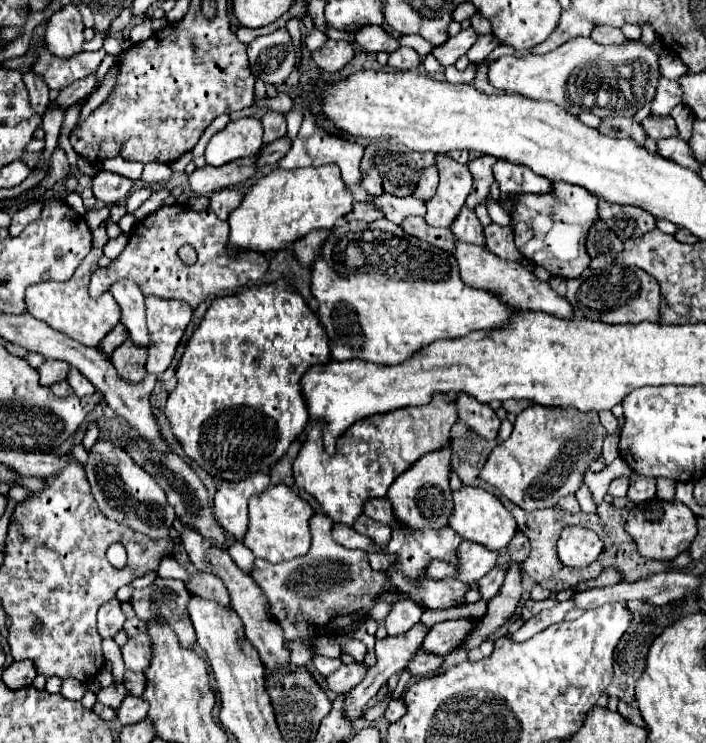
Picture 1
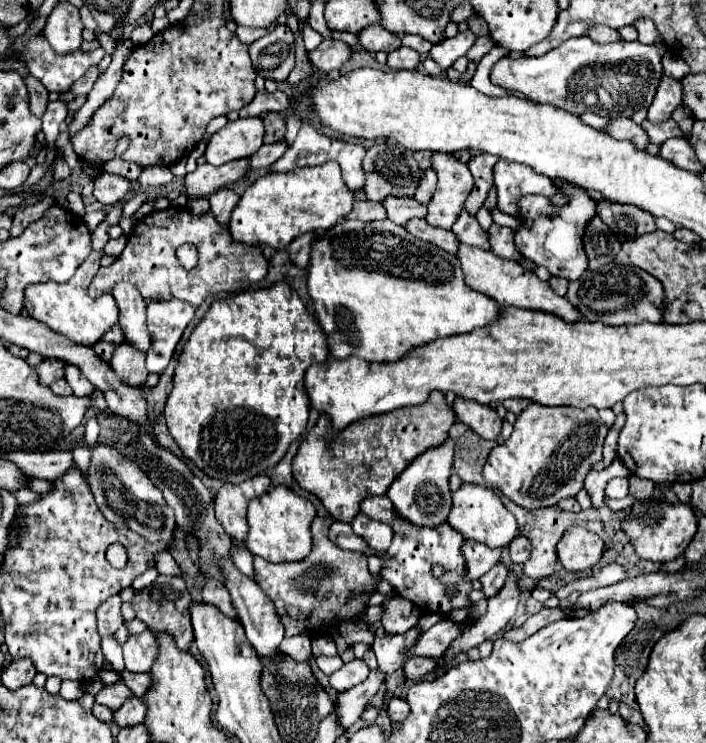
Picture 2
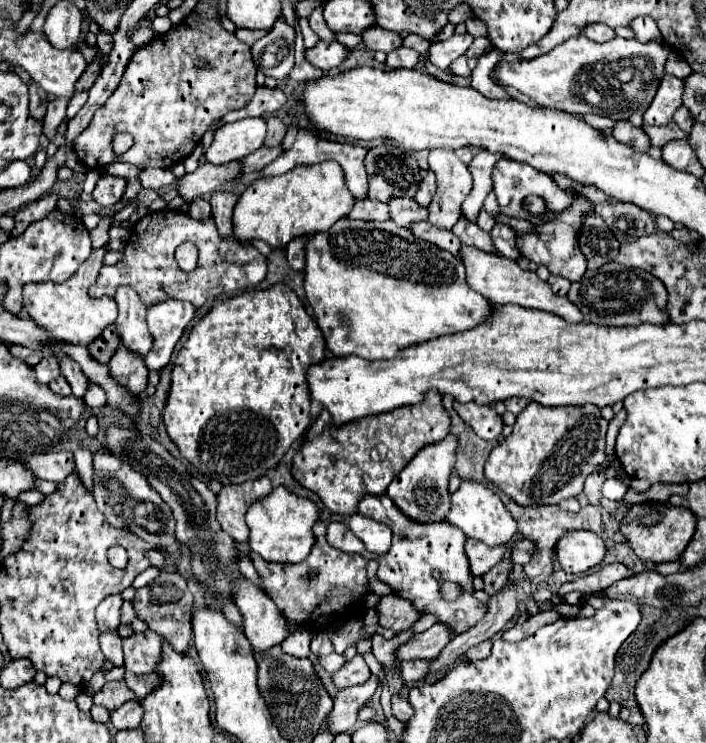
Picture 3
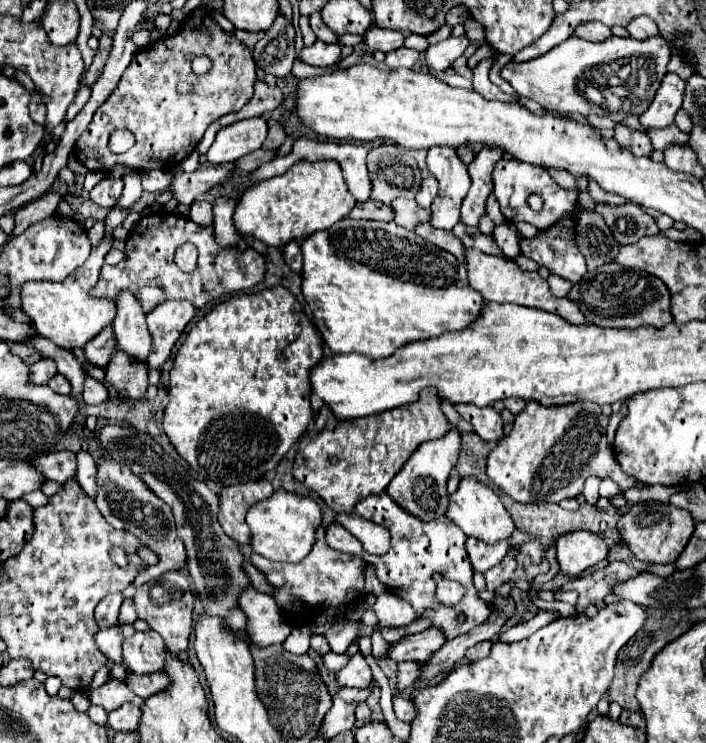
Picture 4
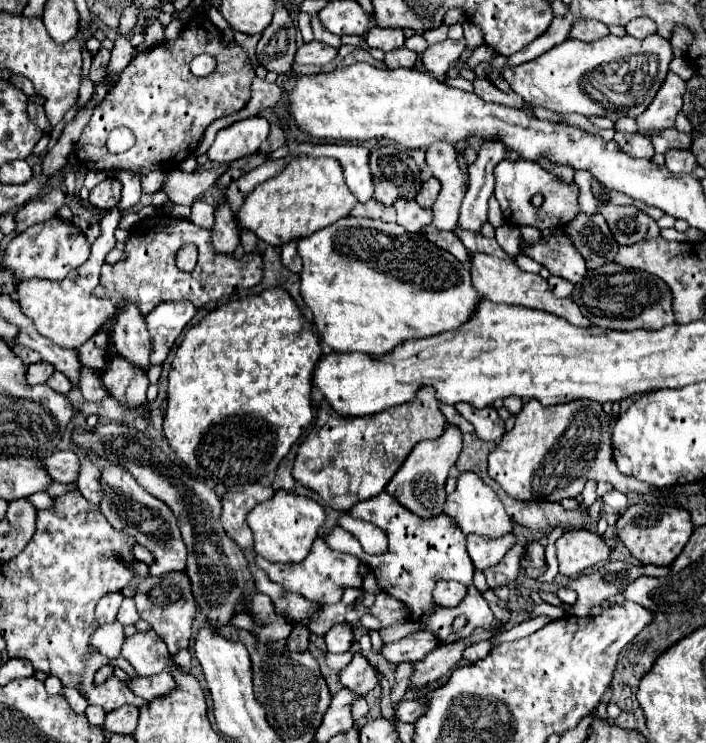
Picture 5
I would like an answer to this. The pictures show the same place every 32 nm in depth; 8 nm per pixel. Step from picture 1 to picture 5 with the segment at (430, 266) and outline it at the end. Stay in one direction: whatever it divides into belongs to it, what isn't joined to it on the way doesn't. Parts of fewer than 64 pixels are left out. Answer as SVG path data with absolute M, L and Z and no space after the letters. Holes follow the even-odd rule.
M346 216L312 236L298 238L298 256L304 264L300 294L314 314L318 336L334 352L366 352L382 356L404 340L426 338L462 326L480 300L466 264L460 264L450 252L436 248L436 244L424 236L408 234L398 224Z

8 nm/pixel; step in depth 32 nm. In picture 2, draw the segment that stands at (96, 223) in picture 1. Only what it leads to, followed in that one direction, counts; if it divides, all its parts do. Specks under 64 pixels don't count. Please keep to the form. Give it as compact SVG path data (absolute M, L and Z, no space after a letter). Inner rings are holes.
M94 211L86 213L82 219L84 220L84 223L90 230L90 232L93 232L97 226L104 220L107 213L104 211Z

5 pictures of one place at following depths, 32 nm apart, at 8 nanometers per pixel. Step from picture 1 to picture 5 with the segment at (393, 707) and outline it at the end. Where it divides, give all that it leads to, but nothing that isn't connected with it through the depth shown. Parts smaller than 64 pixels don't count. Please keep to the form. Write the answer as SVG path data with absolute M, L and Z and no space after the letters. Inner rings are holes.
M400 700L396 708L396 716L402 722L416 722L420 716L424 716L428 704L424 700Z

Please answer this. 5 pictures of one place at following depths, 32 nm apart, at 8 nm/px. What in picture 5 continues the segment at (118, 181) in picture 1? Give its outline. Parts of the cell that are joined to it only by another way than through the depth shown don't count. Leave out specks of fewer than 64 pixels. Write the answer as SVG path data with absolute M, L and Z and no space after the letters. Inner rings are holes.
M106 180L106 182L100 182L96 188L90 190L90 204L102 212L110 212L112 208L118 208L120 206L120 182L118 180Z

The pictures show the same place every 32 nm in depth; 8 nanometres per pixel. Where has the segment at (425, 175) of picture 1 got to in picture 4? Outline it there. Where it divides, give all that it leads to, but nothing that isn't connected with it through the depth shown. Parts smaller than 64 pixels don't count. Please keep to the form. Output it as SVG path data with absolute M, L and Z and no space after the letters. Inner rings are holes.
M430 176L430 178L426 178L426 180L422 182L420 192L416 194L416 202L418 202L422 208L430 208L430 204L432 204L432 200L434 200L436 192L438 192L436 178L434 178L434 176Z

